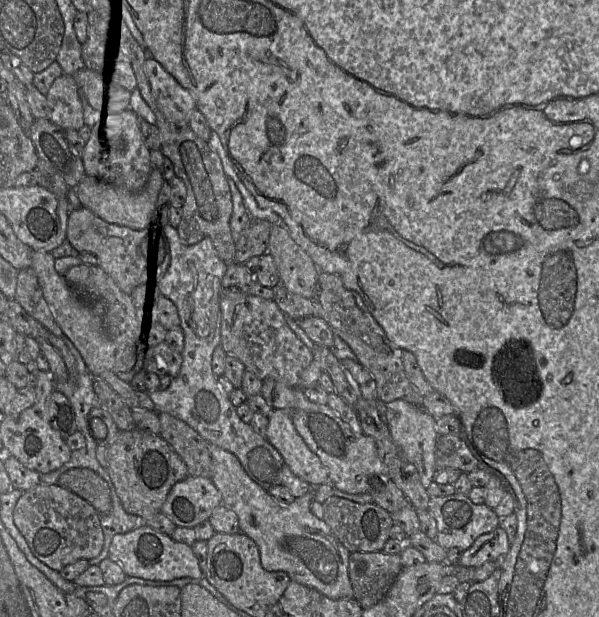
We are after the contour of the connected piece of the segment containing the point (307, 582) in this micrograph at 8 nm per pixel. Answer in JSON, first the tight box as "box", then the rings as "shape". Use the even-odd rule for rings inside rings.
{"box":[209,444,353,599],"shape":[[[212,444],[209,445],[209,449],[212,459],[210,479],[222,495],[222,505],[237,516],[240,533],[247,535],[258,546],[262,567],[269,572],[283,571],[292,581],[313,588],[331,599],[353,598],[348,575],[351,552],[338,540],[328,524],[312,513],[314,489],[305,496],[296,498],[291,504],[282,504],[247,475],[235,455]]]}

